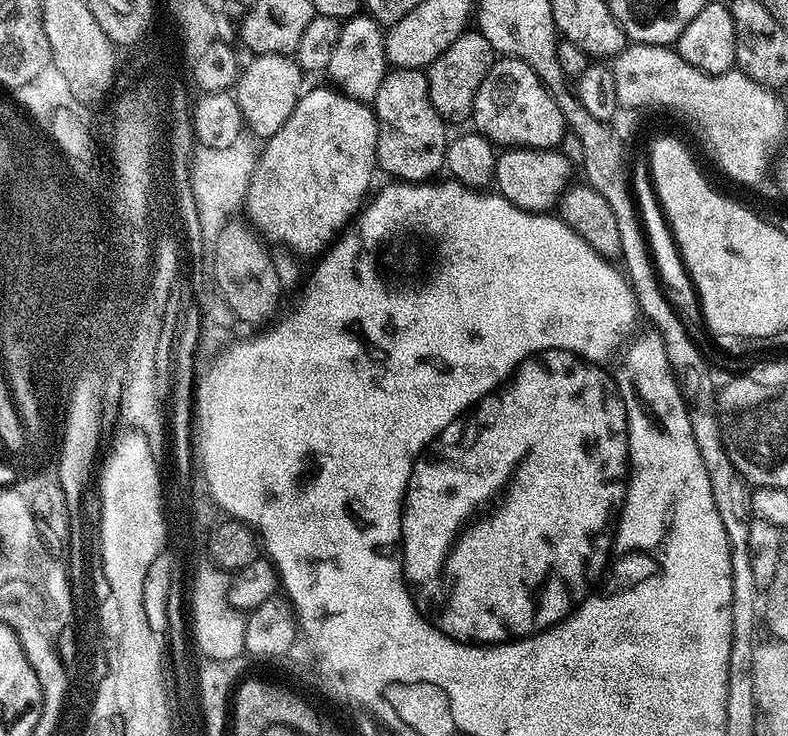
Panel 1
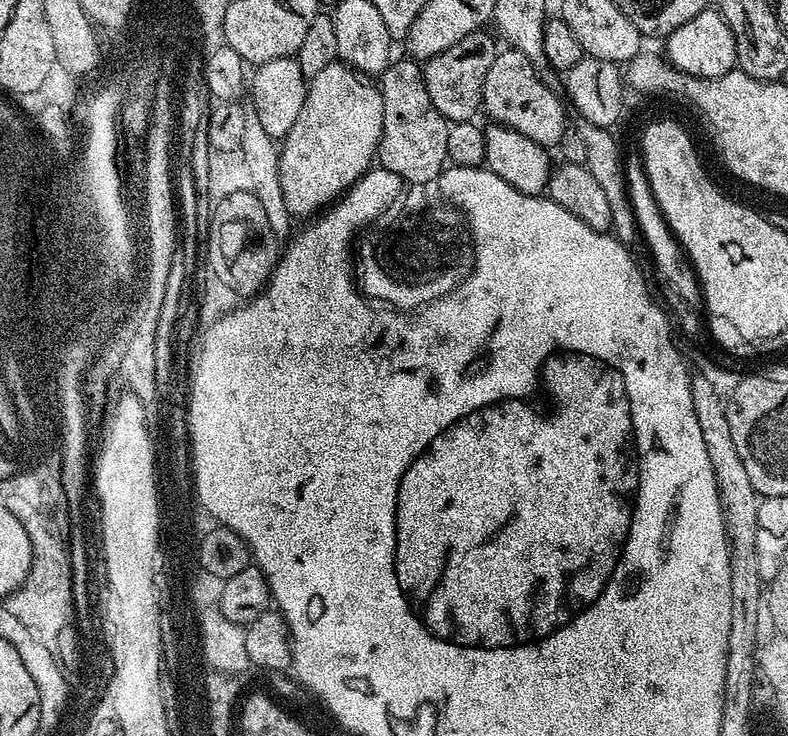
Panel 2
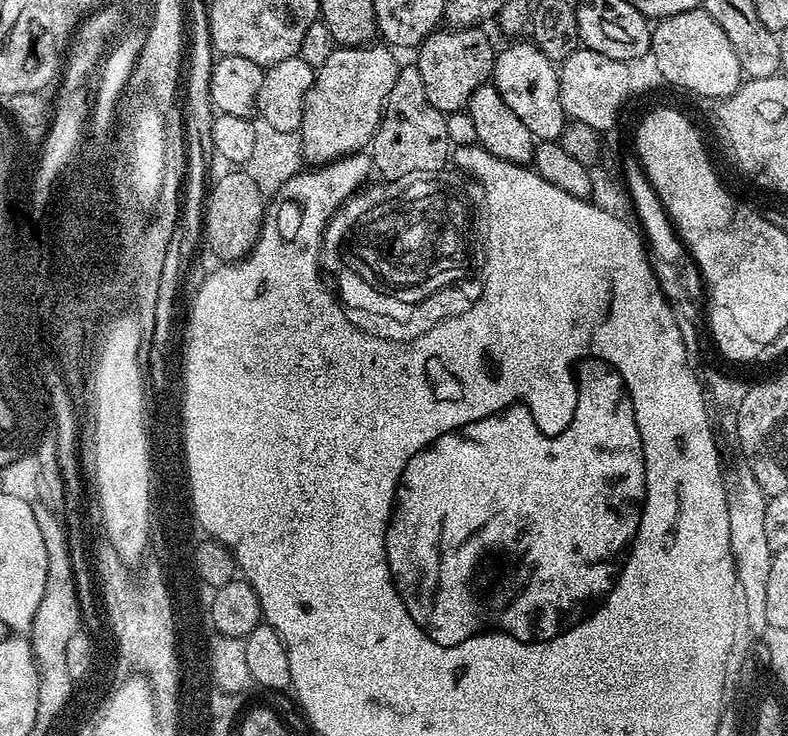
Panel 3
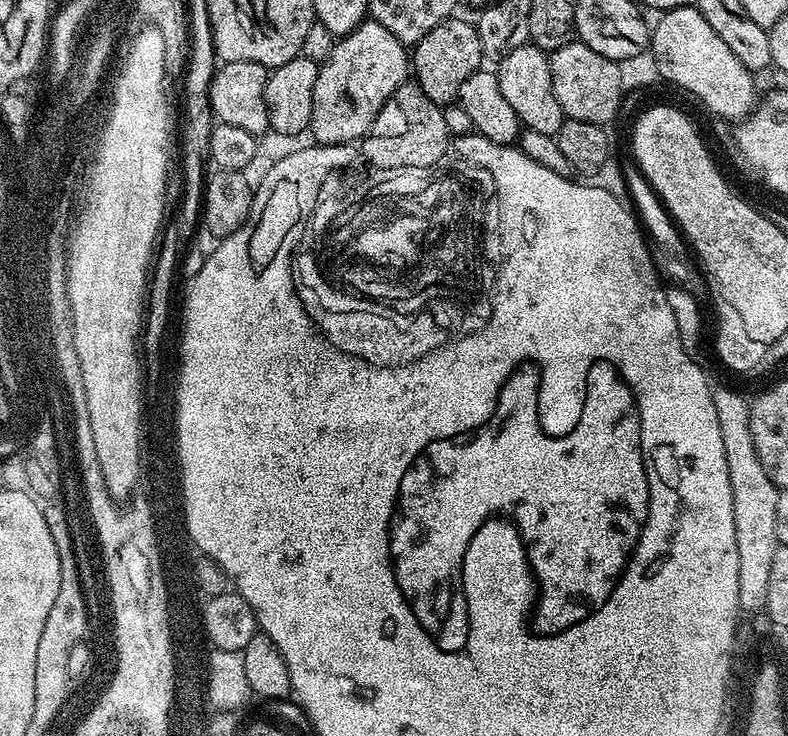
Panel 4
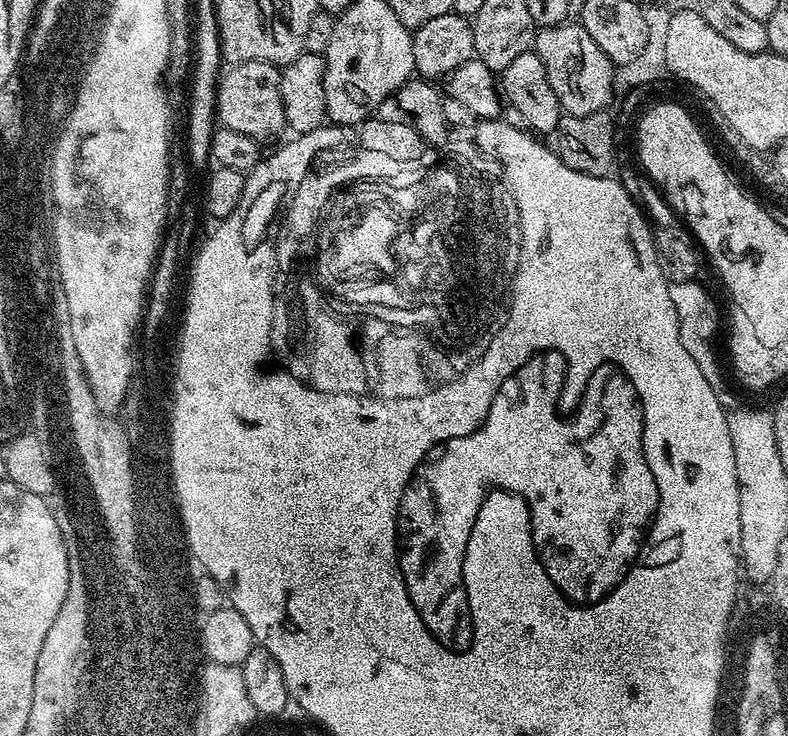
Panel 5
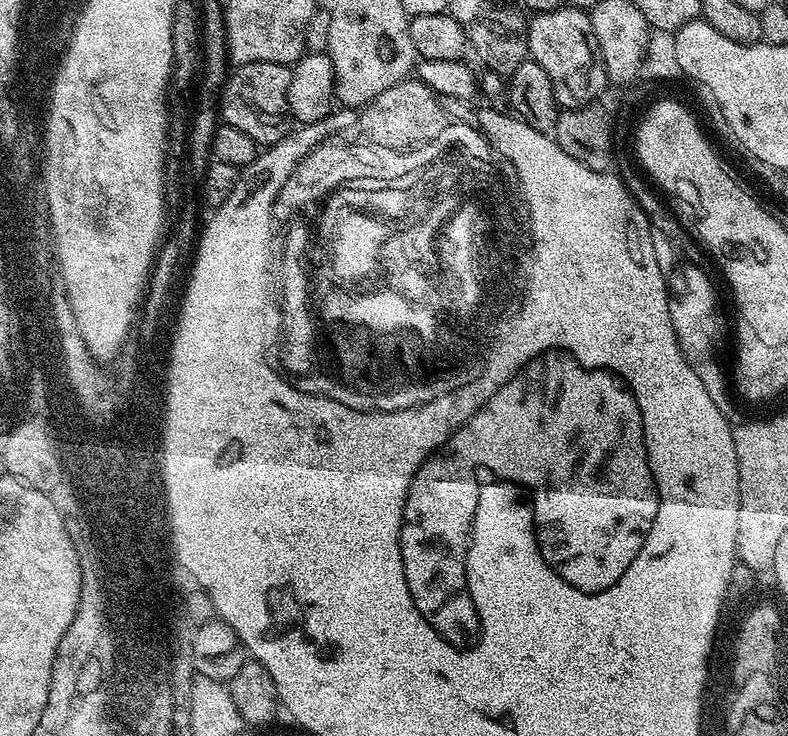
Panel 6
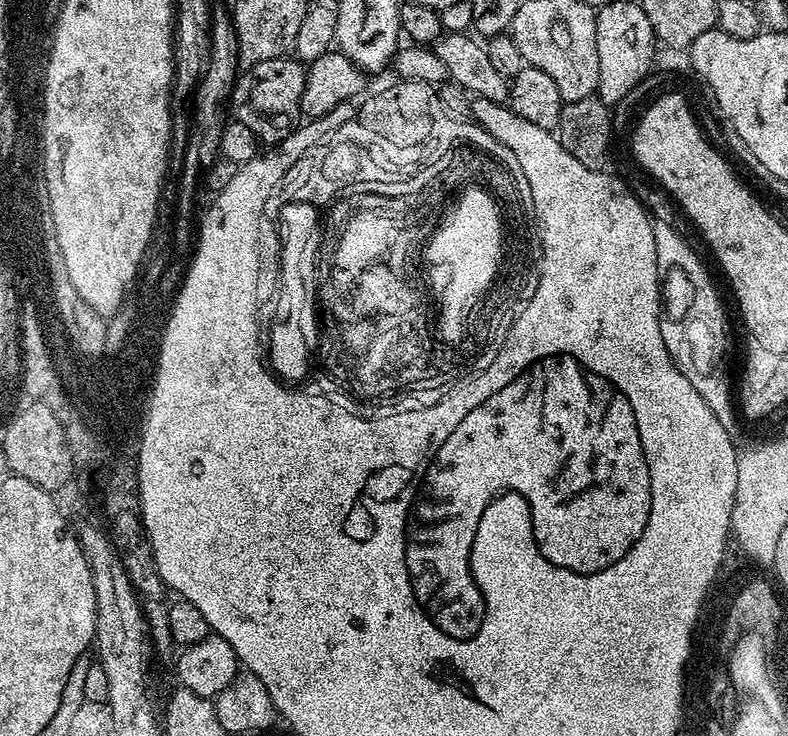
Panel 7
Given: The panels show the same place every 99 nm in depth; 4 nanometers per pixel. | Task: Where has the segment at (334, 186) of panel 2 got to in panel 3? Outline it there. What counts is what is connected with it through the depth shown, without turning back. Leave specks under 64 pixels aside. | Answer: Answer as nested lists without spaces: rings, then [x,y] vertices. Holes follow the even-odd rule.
[[[369,42],[358,48],[337,46],[330,58],[316,69],[298,129],[303,159],[308,164],[331,164],[371,145],[372,136],[384,115],[384,104],[390,98],[390,90],[394,90],[401,69],[392,55],[393,49],[380,42]]]

